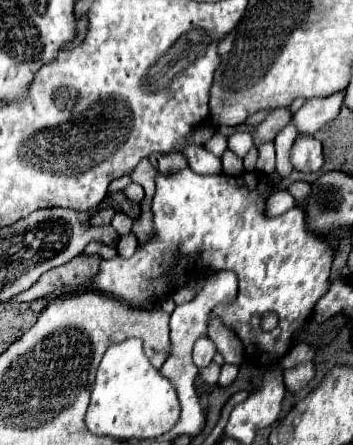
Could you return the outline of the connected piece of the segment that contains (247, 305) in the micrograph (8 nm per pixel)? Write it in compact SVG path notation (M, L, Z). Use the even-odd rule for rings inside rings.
M189 167L175 171L175 173L157 173L155 177L155 197L153 197L153 227L157 241L147 243L145 247L137 247L135 255L129 259L113 257L109 261L101 261L99 273L93 279L97 291L105 295L113 295L117 299L125 299L133 307L143 307L153 297L161 299L170 296L173 291L181 287L185 277L193 275L193 269L179 269L181 265L191 267L215 267L215 269L231 269L239 277L239 295L233 305L219 305L215 307L215 315L239 335L245 349L289 349L291 337L297 329L305 323L309 313L313 311L315 303L327 293L329 289L329 271L333 263L334 248L326 237L313 235L305 227L304 209L293 207L279 217L265 217L263 213L263 197L269 181L265 175L257 171L245 173L241 177L225 177L221 175L197 175ZM265 313L277 313L279 325L273 331L263 331L259 321ZM241 315L251 315L241 323Z

